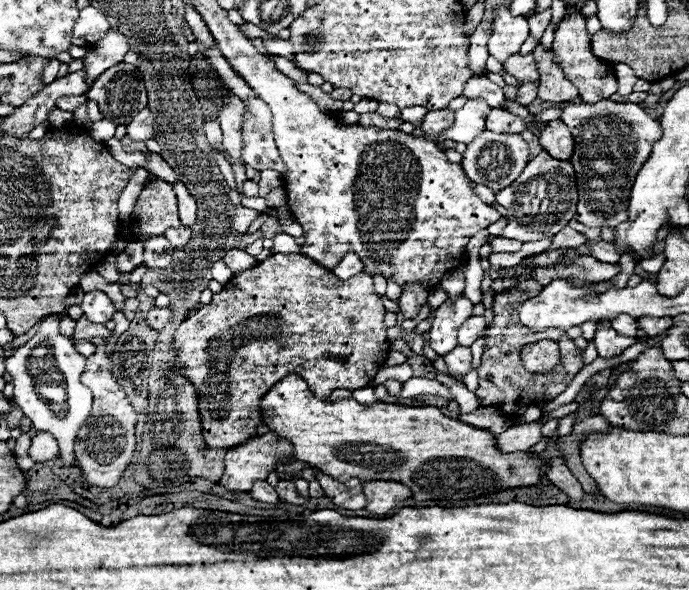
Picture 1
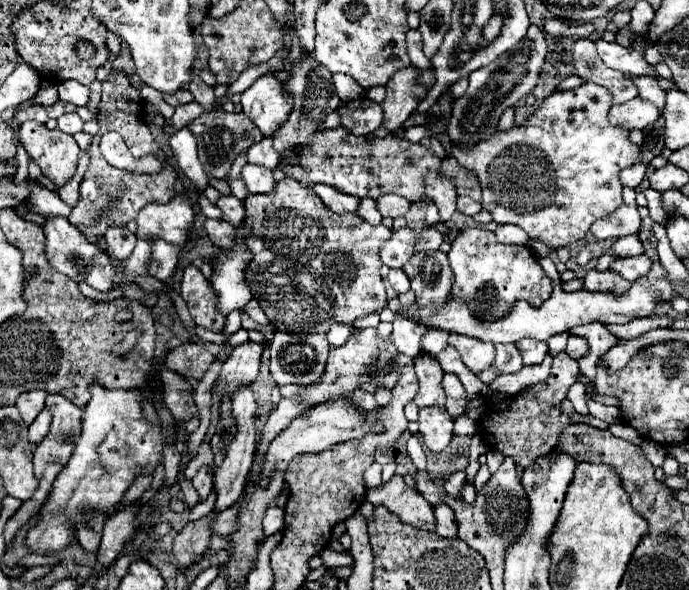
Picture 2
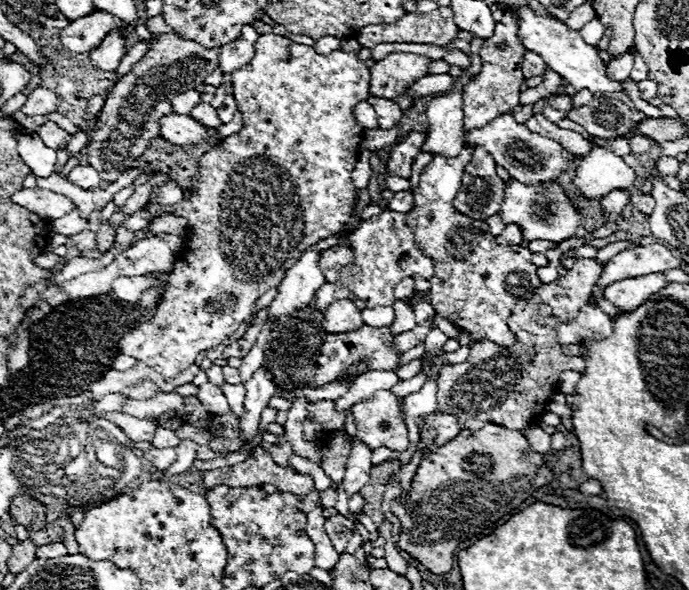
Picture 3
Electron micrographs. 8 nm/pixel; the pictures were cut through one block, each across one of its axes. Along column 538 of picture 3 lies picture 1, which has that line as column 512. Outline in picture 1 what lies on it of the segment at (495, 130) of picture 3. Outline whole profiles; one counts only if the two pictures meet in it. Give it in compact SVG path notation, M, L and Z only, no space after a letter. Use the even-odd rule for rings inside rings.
M482 132L482 136L478 136L474 142L468 144L466 152L464 152L464 160L462 160L462 168L468 174L470 180L474 180L476 184L484 184L488 188L492 188L494 192L510 186L510 182L514 182L514 178L518 178L518 174L524 170L528 162L528 144L522 140L520 134L496 134L496 132Z

